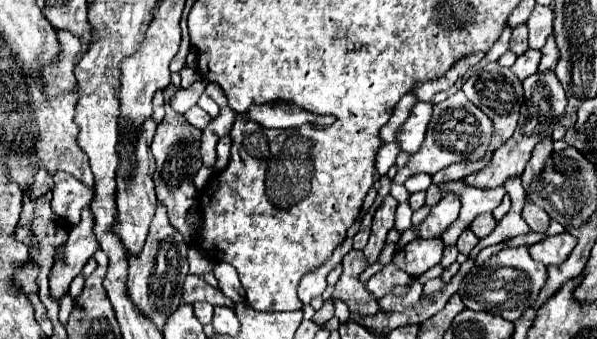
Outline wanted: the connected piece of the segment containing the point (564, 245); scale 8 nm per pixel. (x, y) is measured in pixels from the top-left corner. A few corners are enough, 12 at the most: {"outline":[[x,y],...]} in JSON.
{"outline":[[570,233],[546,237],[528,253],[544,265],[566,261],[576,239]]}

